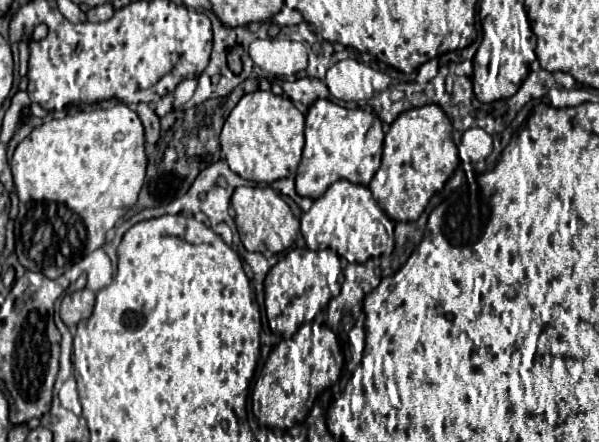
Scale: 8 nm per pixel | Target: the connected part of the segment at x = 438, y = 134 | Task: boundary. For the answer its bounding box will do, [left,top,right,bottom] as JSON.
[369,104,459,220]

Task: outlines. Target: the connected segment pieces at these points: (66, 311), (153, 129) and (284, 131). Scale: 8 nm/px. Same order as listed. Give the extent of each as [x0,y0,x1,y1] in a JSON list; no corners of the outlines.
[[61,290,95,328],[135,104,159,146],[219,90,305,184]]

